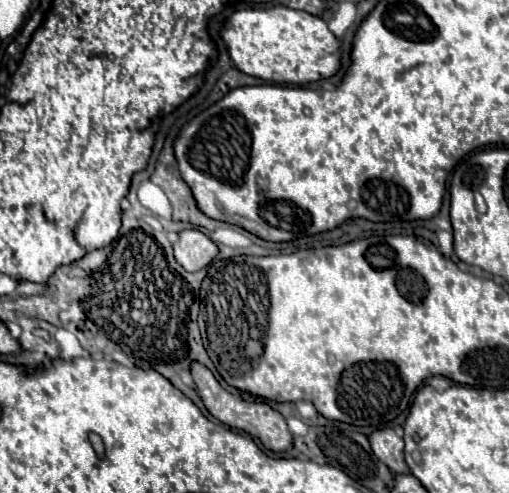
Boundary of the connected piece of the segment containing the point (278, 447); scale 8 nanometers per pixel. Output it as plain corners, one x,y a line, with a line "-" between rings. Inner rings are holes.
191,361
191,369
189,369
189,371
191,371
191,377
193,377
195,385
197,385
199,397
203,399
207,411
209,411
215,419
219,419
223,425
227,425
227,427
231,427
231,429
241,429
241,431
249,433
251,437
259,439
267,449
271,449
271,451
275,451
275,453
291,449
291,439
293,439
293,435
289,433
287,423
285,423
285,419
283,419
283,415
281,415
279,411
275,411
273,407
269,407
269,405
267,405
265,401
261,401
261,399
257,399
257,401
245,401
245,399
241,397
241,393
229,393
227,389
223,389
223,387
219,385
219,381
213,377
213,373
211,373
203,363
199,363
199,361

